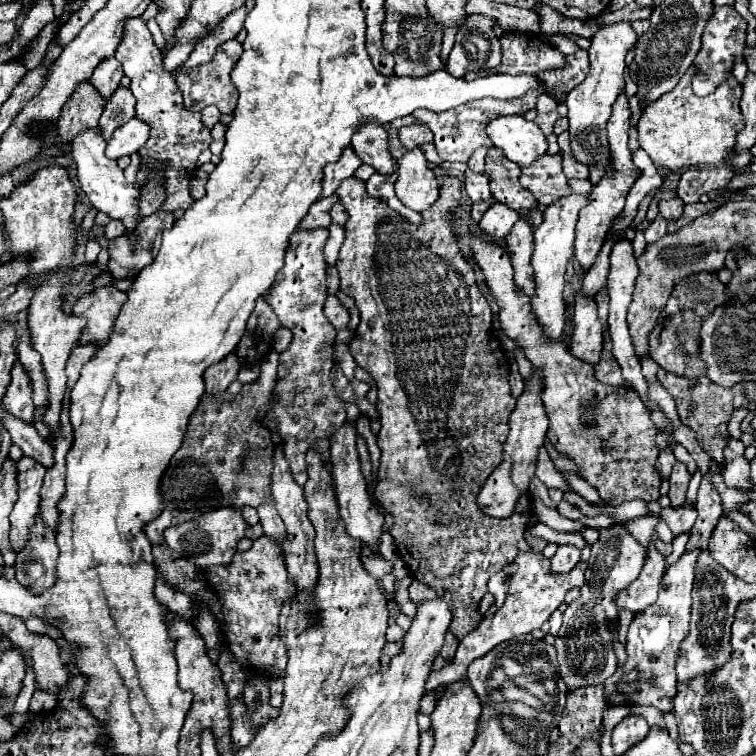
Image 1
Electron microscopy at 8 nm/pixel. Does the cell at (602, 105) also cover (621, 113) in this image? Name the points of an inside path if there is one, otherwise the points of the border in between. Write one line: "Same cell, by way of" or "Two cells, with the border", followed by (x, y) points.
Two cells, with the border (605, 174), (611, 172), (611, 153), (608, 143), (607, 124), (612, 114), (613, 104), (616, 102), (618, 95), (624, 90)

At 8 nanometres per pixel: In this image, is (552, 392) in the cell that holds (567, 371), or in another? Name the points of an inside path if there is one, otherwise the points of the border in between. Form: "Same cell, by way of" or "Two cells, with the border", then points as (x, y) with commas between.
Same cell, by way of (553, 385)

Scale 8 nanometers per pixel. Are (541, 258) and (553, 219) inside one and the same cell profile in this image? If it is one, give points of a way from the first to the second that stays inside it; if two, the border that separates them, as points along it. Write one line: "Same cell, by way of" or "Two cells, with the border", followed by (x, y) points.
Same cell, by way of (556, 233)

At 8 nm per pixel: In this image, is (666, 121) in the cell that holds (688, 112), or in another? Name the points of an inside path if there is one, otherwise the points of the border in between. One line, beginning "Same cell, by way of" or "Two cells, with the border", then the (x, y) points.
Same cell, by way of (686, 125), (671, 120)

